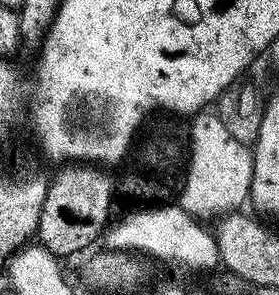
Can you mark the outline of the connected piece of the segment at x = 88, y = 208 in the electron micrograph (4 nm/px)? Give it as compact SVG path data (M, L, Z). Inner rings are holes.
M65 164L57 175L52 175L43 212L35 235L36 241L50 250L59 260L85 250L97 237L106 233L110 225L109 209L113 206L115 182L109 179L110 171L93 164Z

